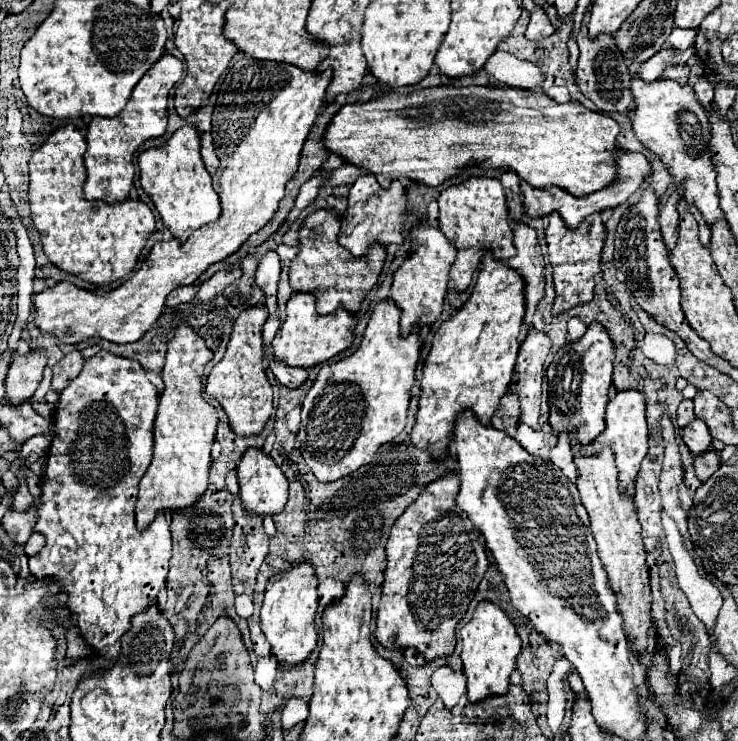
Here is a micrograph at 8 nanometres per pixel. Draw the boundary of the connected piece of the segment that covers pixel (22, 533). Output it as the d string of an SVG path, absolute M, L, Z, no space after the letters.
M35 497L35 503L27 511L17 511L9 509L7 515L3 517L3 527L11 535L15 543L27 543L29 535L33 533L33 527L37 523L37 509L39 509L41 497Z

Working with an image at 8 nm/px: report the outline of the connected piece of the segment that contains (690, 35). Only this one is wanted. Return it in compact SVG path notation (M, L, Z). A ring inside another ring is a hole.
M673 27L667 43L675 49L687 49L695 43L695 31L693 29L679 29L679 27Z

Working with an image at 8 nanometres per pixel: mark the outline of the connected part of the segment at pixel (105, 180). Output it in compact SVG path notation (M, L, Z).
M163 53L159 61L155 61L141 77L141 81L133 87L133 93L125 105L125 109L117 117L93 117L87 127L87 153L85 153L85 169L87 169L87 183L85 183L85 199L101 199L107 203L123 201L129 197L129 189L133 185L135 167L133 155L137 153L139 145L147 139L159 137L165 133L167 127L167 99L169 91L183 79L185 65L175 55Z

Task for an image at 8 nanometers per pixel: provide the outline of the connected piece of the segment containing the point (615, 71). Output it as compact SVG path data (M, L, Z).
M587 5L585 9L585 17L581 23L581 31L577 35L577 45L579 45L579 65L577 65L577 85L581 89L581 93L591 99L601 111L619 111L619 113L627 113L635 107L633 99L631 99L631 75L629 69L625 65L623 53L617 49L615 45L615 37L613 35L601 35L597 39L591 39L587 33L587 23L589 23L589 15L591 15L591 5Z

